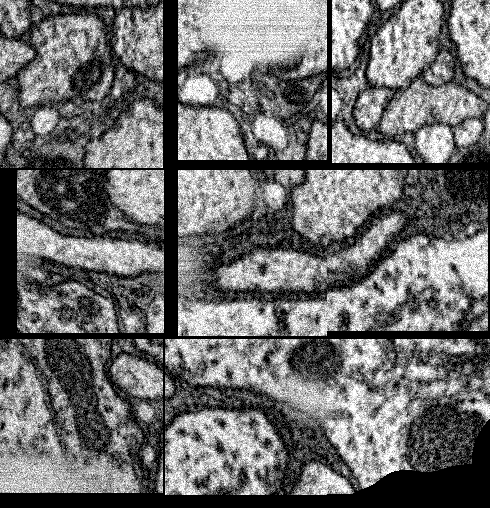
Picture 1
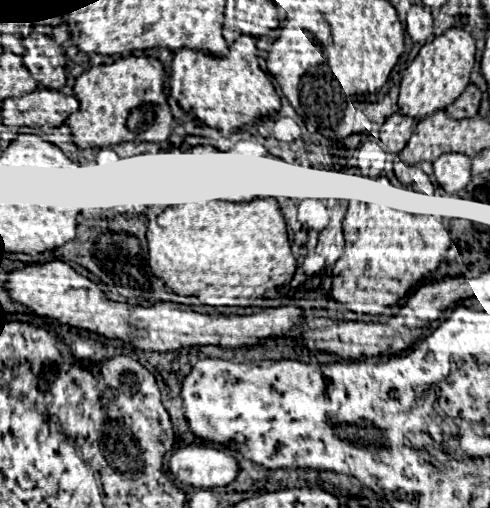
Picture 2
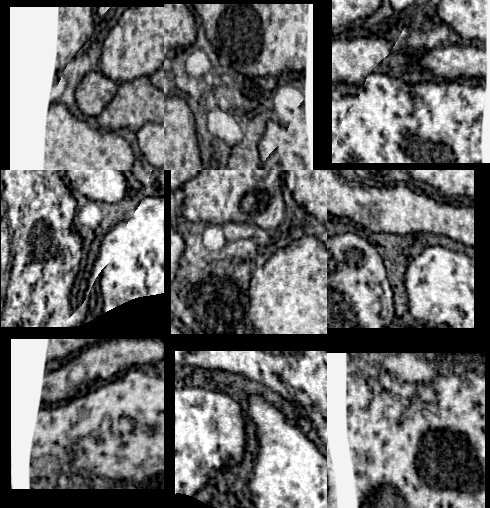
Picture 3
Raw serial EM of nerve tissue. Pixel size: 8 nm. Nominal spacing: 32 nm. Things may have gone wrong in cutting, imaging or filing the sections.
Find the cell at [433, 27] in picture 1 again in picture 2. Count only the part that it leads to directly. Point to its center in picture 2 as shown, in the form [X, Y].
[438, 76]

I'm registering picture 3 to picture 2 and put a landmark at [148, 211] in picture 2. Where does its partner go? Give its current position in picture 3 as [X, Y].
[257, 255]

